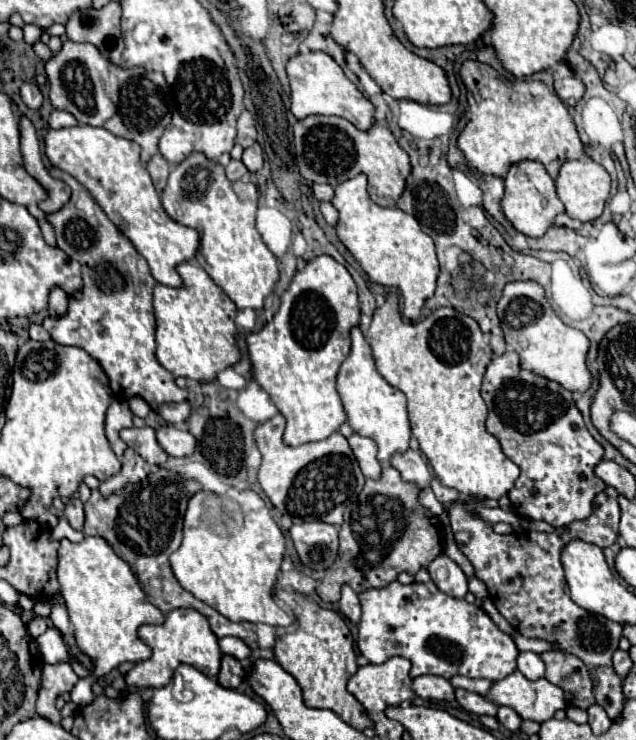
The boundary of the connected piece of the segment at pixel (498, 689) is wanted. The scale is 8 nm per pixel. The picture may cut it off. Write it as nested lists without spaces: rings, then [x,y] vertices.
[[[518,670],[492,684],[488,700],[510,706],[522,720],[544,722],[554,716],[556,710],[566,708],[564,692],[550,680],[528,680]]]

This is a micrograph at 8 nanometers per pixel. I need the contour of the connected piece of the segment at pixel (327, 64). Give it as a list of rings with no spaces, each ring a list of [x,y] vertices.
[[[306,52],[296,54],[290,58],[286,66],[288,78],[290,78],[290,90],[292,90],[292,114],[296,118],[306,118],[310,114],[322,114],[322,116],[340,116],[350,120],[358,130],[370,130],[374,124],[374,104],[356,88],[354,82],[350,82],[344,74],[344,70],[322,52]]]

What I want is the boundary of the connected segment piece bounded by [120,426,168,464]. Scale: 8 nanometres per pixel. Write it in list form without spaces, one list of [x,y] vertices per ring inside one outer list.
[[[150,426],[144,428],[124,428],[120,432],[120,438],[134,448],[138,454],[142,454],[148,464],[164,464],[168,460],[168,454],[162,450],[162,446],[156,440],[156,432]]]

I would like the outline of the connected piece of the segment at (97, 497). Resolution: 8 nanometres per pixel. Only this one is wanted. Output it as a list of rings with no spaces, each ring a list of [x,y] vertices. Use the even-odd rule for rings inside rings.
[[[158,466],[156,470],[152,470],[146,476],[146,480],[142,480],[142,486],[128,486],[126,492],[122,492],[122,494],[110,494],[108,498],[104,498],[100,494],[100,490],[92,490],[90,500],[84,504],[84,512],[86,512],[84,534],[106,538],[108,544],[114,548],[114,552],[136,574],[148,600],[156,608],[160,608],[164,614],[168,614],[170,610],[176,610],[176,608],[194,608],[208,618],[210,628],[218,638],[238,636],[252,650],[256,650],[258,648],[256,624],[230,622],[228,618],[224,618],[218,610],[214,610],[206,602],[196,600],[190,592],[186,592],[178,584],[178,580],[168,564],[168,556],[174,550],[178,550],[178,546],[182,542],[182,522],[184,522],[186,506],[190,500],[190,492],[186,486],[188,486],[188,480],[182,478],[178,472]],[[164,520],[170,520],[170,524],[166,524]]]

